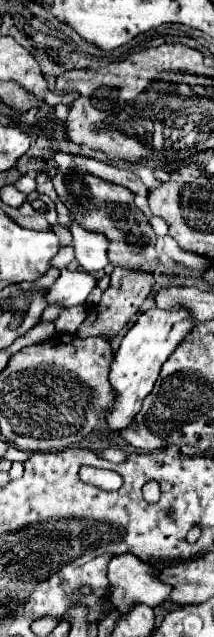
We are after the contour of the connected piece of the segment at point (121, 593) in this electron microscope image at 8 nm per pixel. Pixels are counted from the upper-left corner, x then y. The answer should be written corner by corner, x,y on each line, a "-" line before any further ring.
118,554
108,564
110,600
118,612
126,612
132,600
140,600
148,606
160,606
168,600
168,584
156,580
152,564
142,562
134,554

